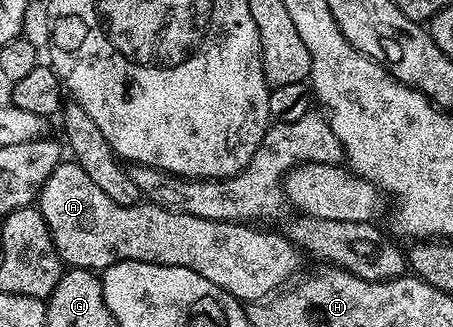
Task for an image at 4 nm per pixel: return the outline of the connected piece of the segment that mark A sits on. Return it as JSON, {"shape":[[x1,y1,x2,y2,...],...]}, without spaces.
{"shape":[[62,162,46,178,38,197,38,207,52,235,57,253,65,265,74,268,103,270,123,260,186,266,202,274,202,278,210,278,214,286,226,290,235,300,260,302,283,289,293,279,291,276,300,264,301,253,284,234,279,236,276,232,259,232,256,229,259,227,248,224,227,224,221,220,207,220,190,214,171,212,147,202,134,206,118,206,114,198,102,194,102,190,98,190,94,182,90,182,90,174,86,174,86,170,82,170,75,162]]}

